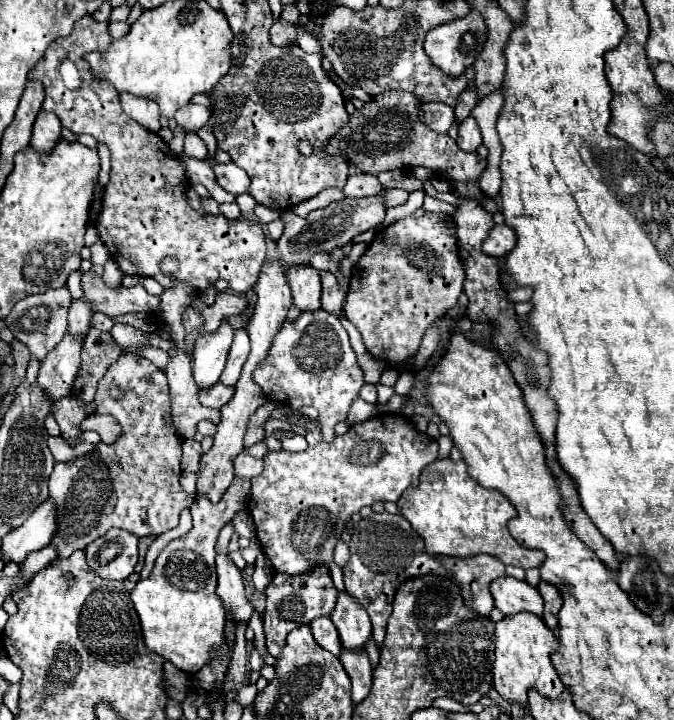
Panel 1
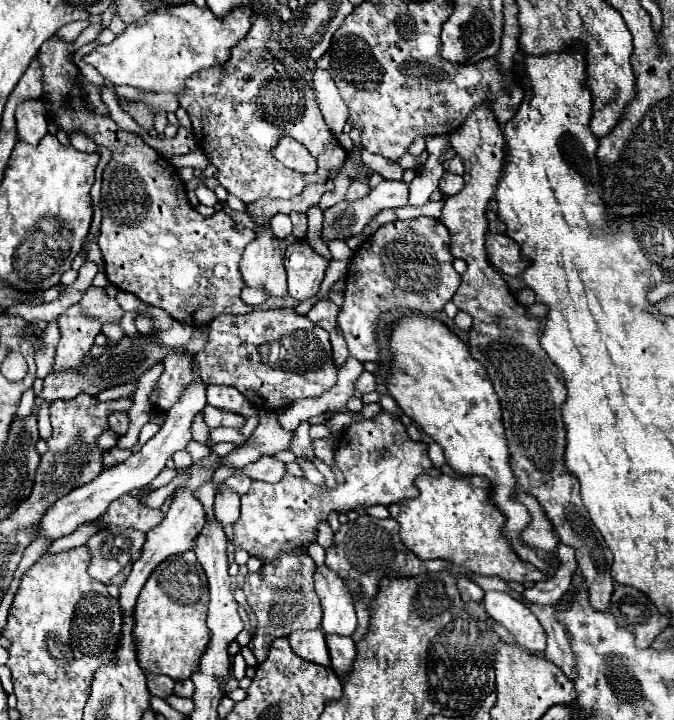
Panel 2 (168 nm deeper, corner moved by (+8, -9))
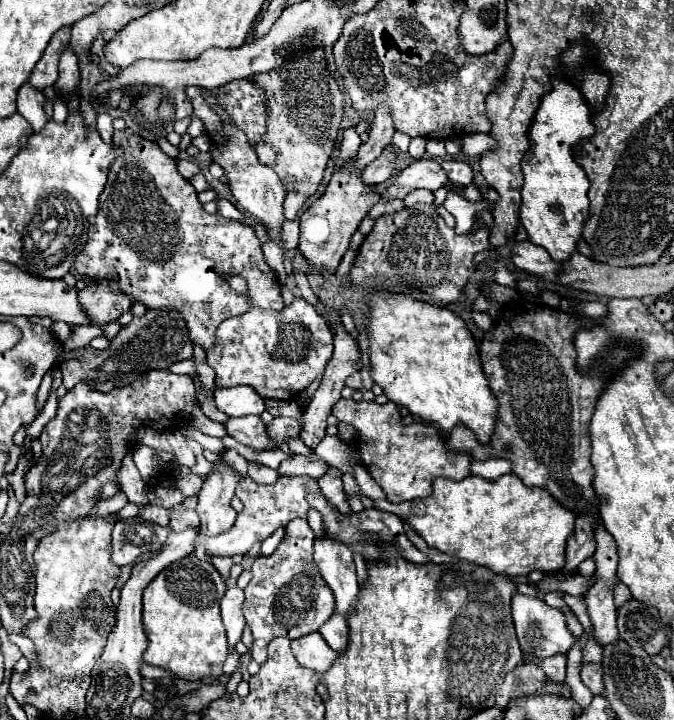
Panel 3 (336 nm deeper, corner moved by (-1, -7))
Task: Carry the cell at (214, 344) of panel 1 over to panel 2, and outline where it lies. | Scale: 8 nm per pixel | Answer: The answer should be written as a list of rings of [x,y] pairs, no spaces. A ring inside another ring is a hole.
[[[196,381],[196,383],[190,383],[188,389],[184,391],[182,399],[166,413],[166,421],[162,425],[162,429],[146,443],[142,445],[140,451],[136,451],[130,459],[114,465],[114,467],[108,467],[104,469],[92,483],[86,483],[74,491],[70,491],[68,495],[64,495],[62,499],[58,499],[48,511],[46,515],[42,517],[40,521],[40,537],[48,537],[48,539],[58,539],[58,537],[64,537],[64,535],[70,535],[78,525],[86,523],[86,521],[92,521],[92,519],[98,519],[100,515],[106,513],[106,507],[122,497],[124,493],[130,493],[132,489],[140,489],[144,485],[148,485],[164,467],[166,467],[166,461],[172,457],[174,451],[178,449],[184,449],[188,445],[188,441],[192,439],[192,431],[190,431],[190,423],[194,419],[196,413],[200,413],[202,409],[206,407],[206,385],[202,381]]]

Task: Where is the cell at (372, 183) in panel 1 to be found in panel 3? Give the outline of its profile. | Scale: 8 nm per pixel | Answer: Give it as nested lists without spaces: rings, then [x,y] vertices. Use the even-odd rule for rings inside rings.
[[[387,147],[379,159],[375,159],[365,167],[365,171],[361,173],[361,179],[367,187],[377,187],[383,181],[391,179],[393,167],[395,167],[395,153],[391,151],[391,147]]]

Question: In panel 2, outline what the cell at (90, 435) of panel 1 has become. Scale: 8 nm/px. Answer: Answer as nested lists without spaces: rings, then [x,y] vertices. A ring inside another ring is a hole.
[[[108,429],[102,435],[100,435],[100,437],[98,437],[96,443],[101,449],[110,450],[111,448],[117,445],[117,441],[117,434],[111,429]]]

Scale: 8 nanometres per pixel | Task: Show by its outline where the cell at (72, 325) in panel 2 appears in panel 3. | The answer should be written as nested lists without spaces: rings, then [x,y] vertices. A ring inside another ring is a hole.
[[[97,283],[79,291],[79,303],[93,325],[107,325],[117,321],[125,311],[131,309],[131,299],[127,295],[113,293],[111,287],[101,287]]]

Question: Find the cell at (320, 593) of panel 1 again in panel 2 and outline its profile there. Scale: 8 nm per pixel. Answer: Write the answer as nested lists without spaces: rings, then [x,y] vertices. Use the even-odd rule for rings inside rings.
[[[294,551],[294,555],[282,555],[282,559],[274,559],[274,563],[266,563],[256,573],[246,575],[242,589],[258,621],[248,647],[256,655],[258,663],[266,659],[270,643],[274,639],[288,637],[292,631],[310,631],[320,627],[322,609],[320,599],[314,591],[314,569],[316,563],[310,555]]]

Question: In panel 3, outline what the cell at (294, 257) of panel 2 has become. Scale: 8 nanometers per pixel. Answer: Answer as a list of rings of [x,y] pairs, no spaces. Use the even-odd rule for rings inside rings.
[[[347,163],[343,171],[331,177],[325,193],[301,215],[299,251],[307,259],[307,263],[319,271],[335,271],[339,267],[345,251],[349,249],[351,235],[357,231],[367,211],[375,205],[375,197],[371,197],[375,189],[367,189],[363,181],[359,181],[359,175],[351,173],[351,163]]]

